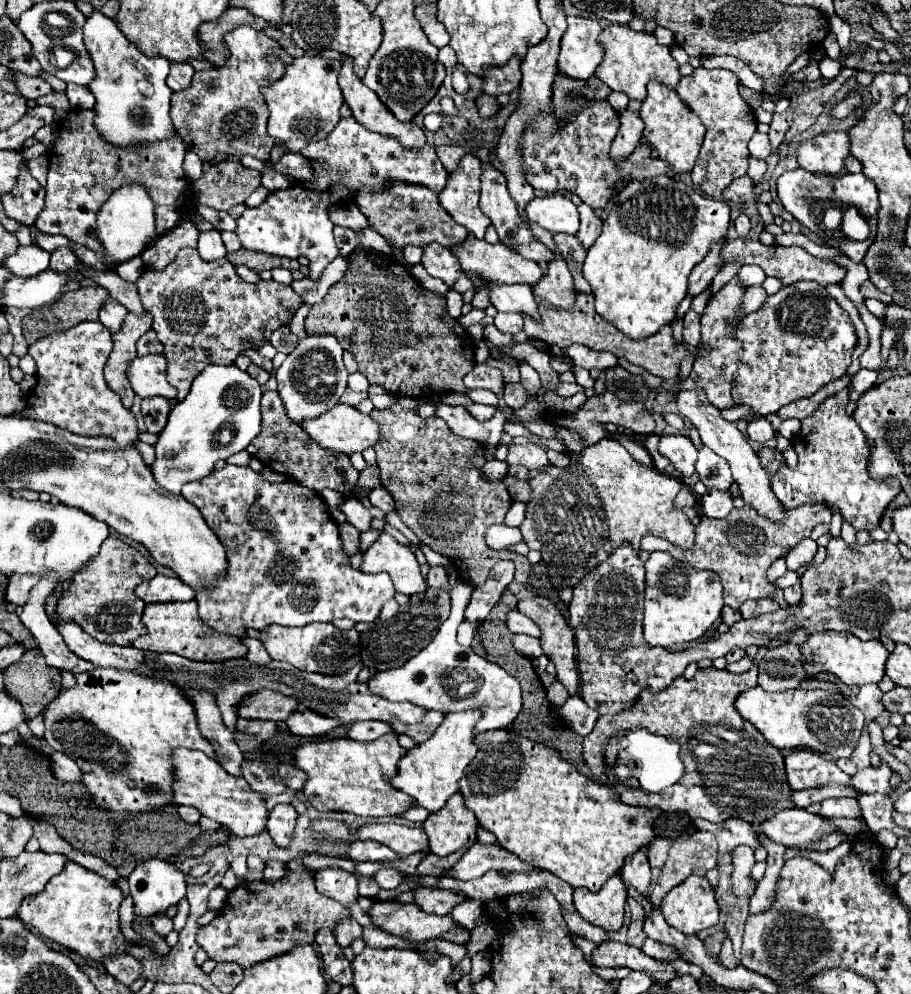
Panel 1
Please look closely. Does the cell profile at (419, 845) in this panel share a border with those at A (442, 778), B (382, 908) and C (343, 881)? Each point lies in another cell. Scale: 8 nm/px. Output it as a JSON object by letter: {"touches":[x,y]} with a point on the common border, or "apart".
{"A":"apart","B":"apart","C":"apart"}

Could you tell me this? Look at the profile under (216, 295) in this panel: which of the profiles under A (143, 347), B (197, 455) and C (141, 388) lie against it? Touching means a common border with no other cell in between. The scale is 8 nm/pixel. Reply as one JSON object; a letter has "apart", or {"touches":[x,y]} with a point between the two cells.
{"A":{"touches":[159,340]},"B":{"touches":[200,372]},"C":{"touches":[166,376]}}

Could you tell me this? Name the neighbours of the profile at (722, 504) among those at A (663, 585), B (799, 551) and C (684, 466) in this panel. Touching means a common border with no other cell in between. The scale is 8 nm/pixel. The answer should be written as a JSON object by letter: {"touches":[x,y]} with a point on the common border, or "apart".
{"A":"apart","B":"apart","C":"apart"}

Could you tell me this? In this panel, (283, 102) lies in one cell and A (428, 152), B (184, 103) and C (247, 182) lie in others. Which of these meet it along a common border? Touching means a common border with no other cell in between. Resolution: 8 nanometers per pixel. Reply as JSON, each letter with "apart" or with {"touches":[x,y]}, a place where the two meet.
{"A":{"touches":[322,137]},"B":{"touches":[266,102]},"C":"apart"}

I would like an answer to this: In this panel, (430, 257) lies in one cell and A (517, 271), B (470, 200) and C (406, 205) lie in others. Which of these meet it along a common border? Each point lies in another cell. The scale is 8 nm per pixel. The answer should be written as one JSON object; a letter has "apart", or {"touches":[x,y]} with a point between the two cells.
{"A":{"touches":[457,259]},"B":"apart","C":{"touches":[438,244]}}

